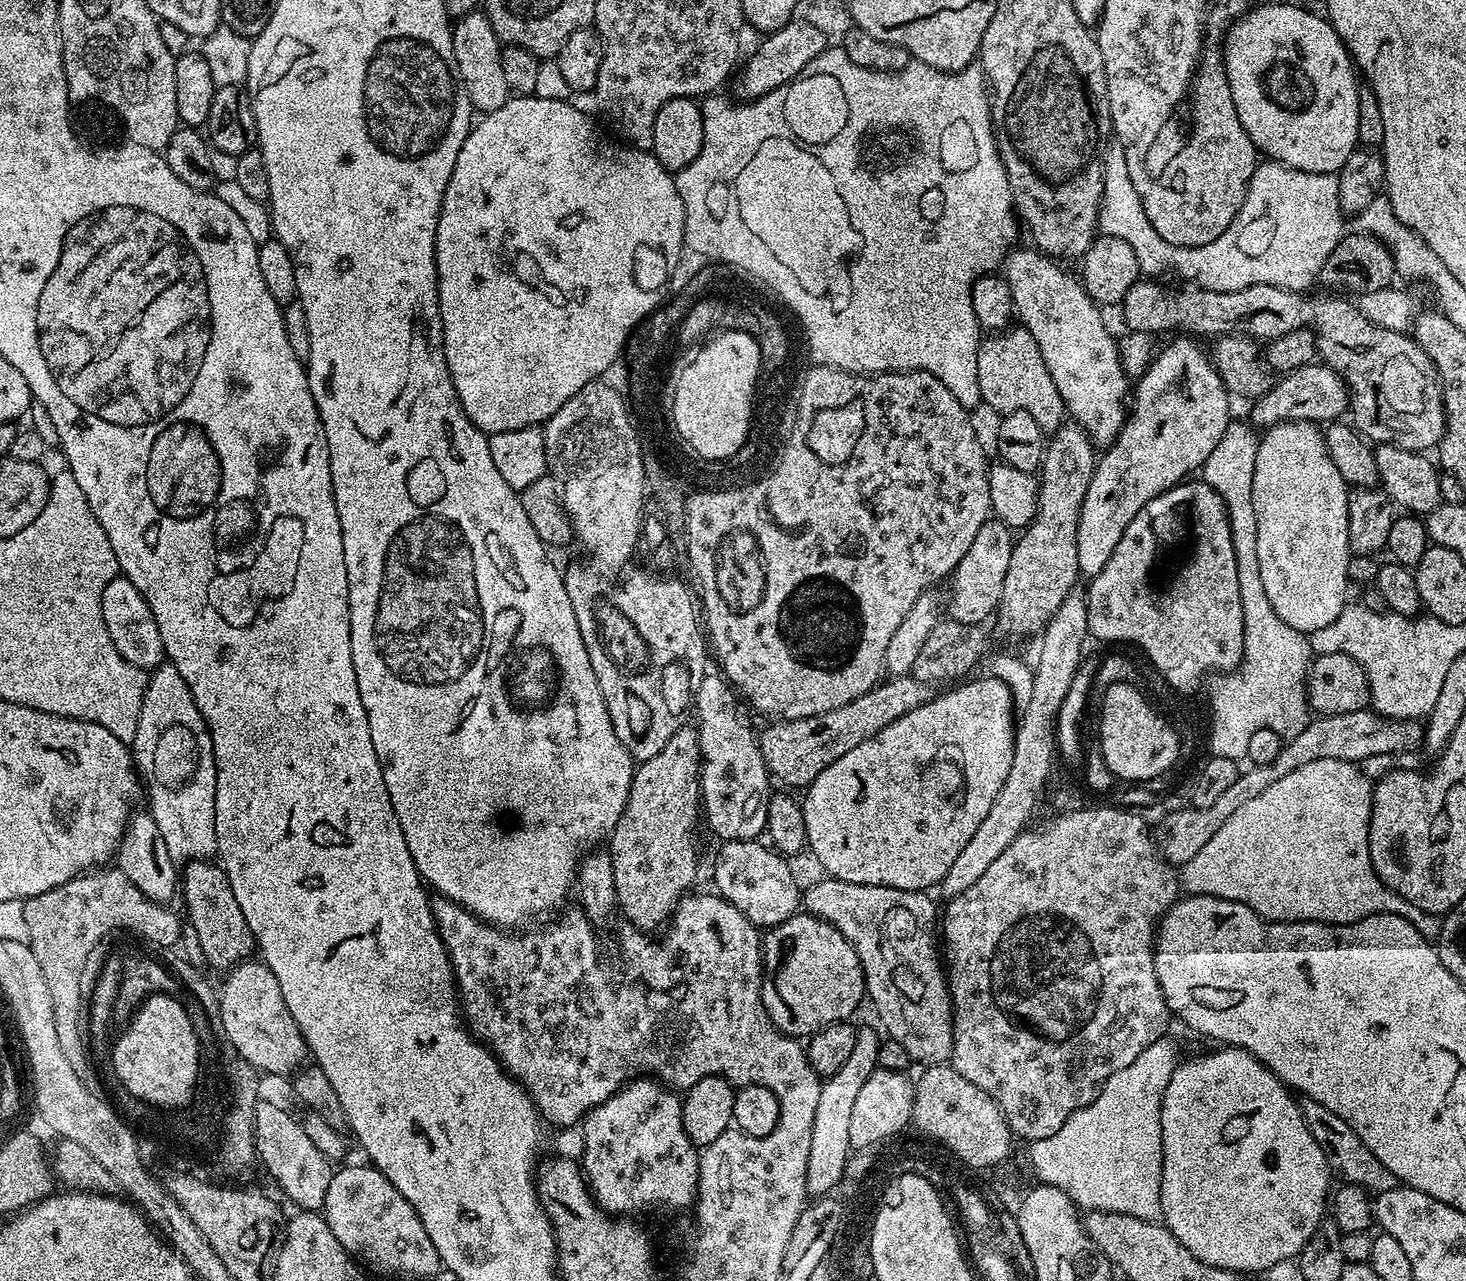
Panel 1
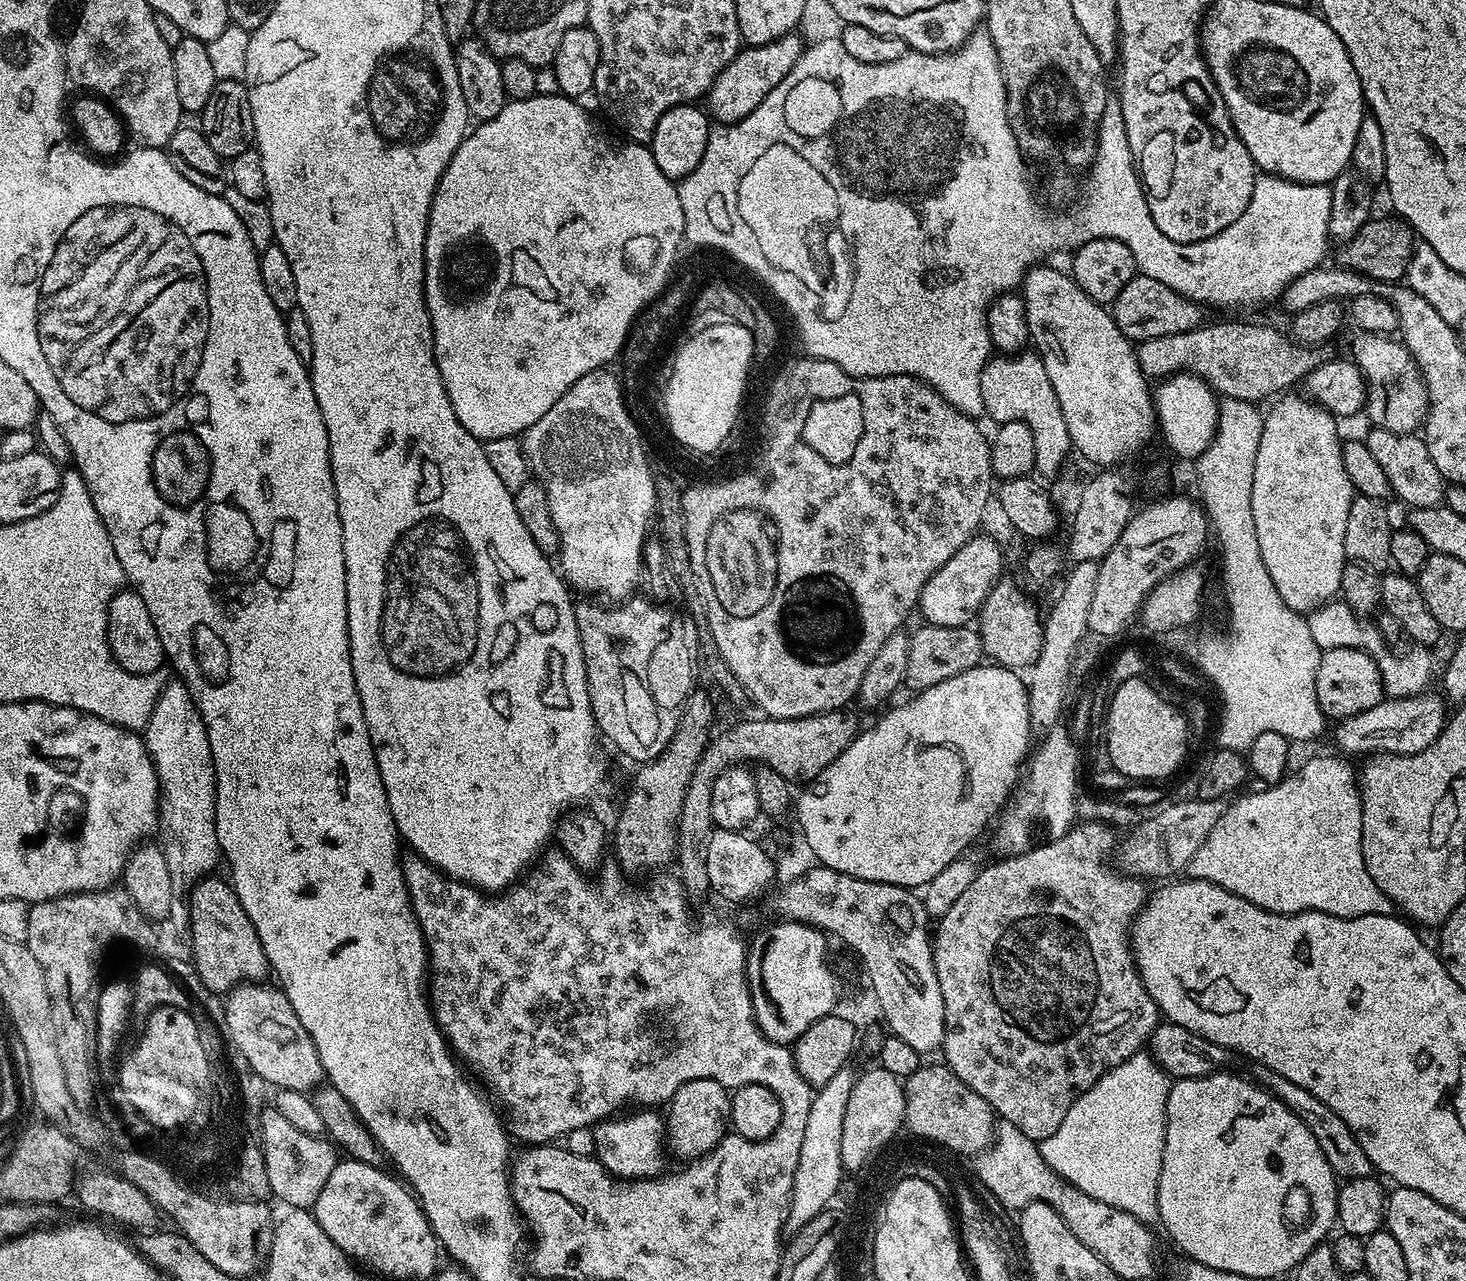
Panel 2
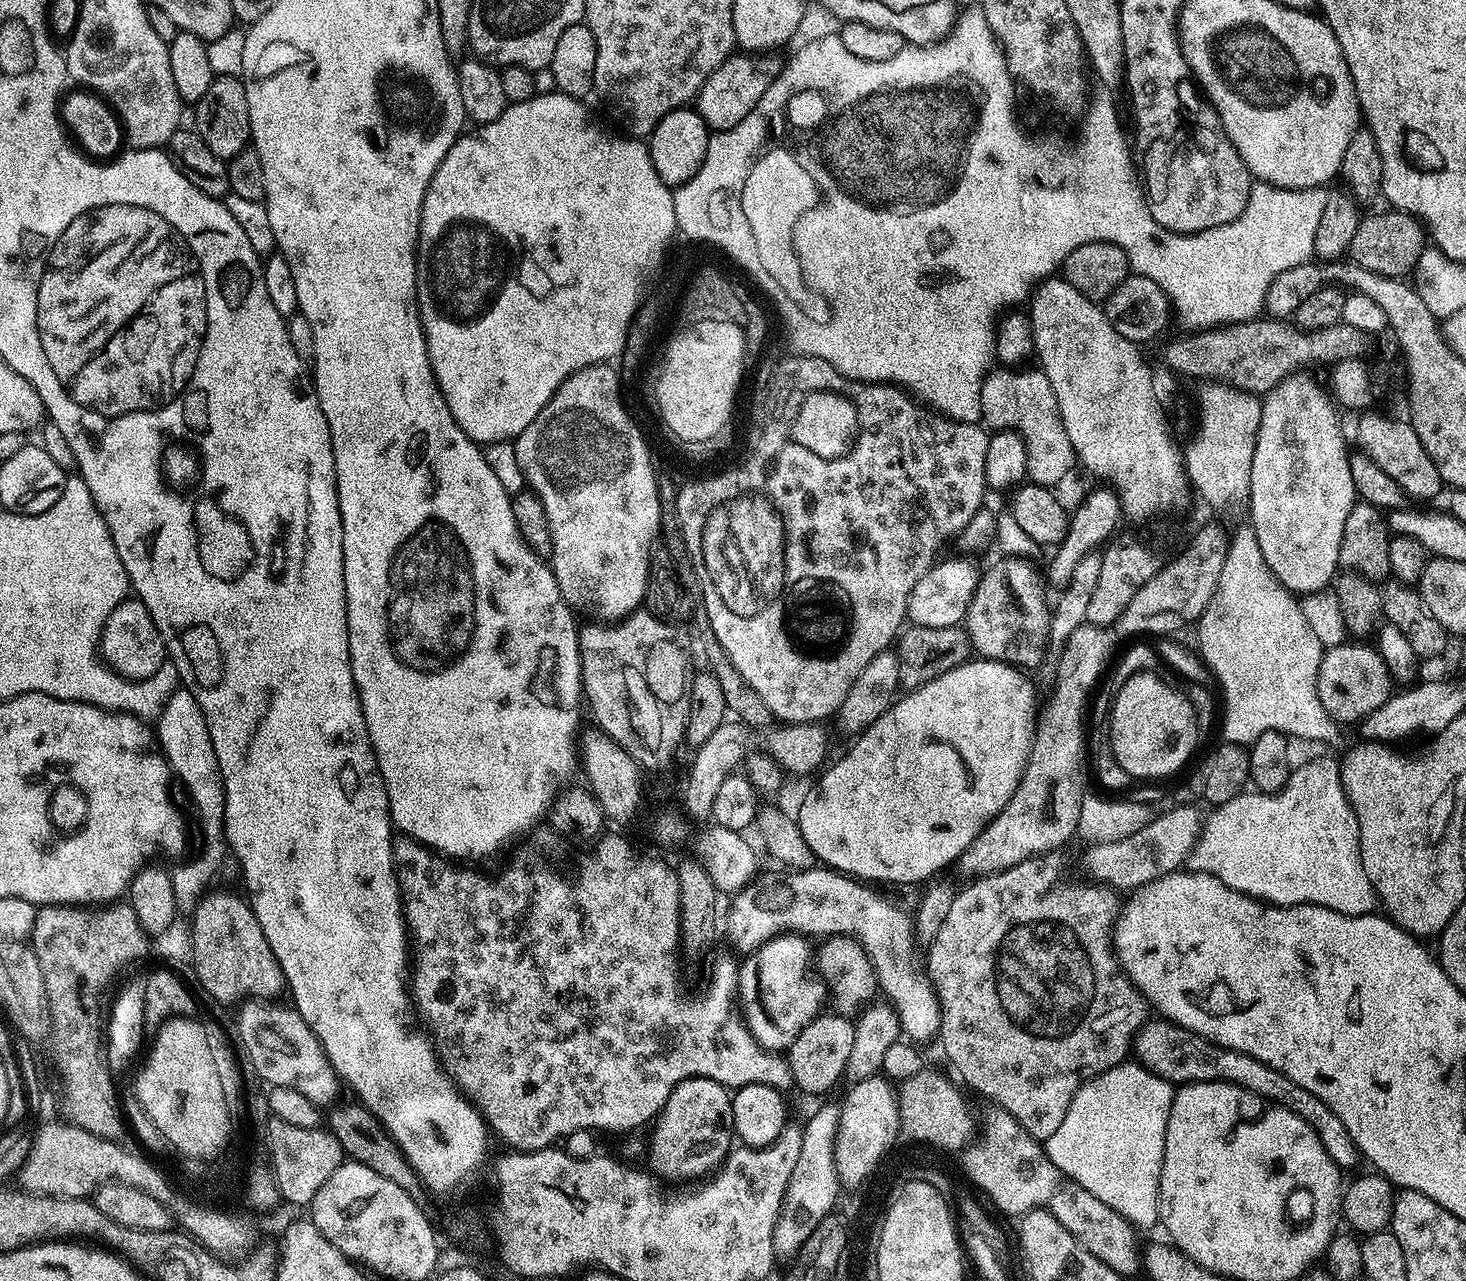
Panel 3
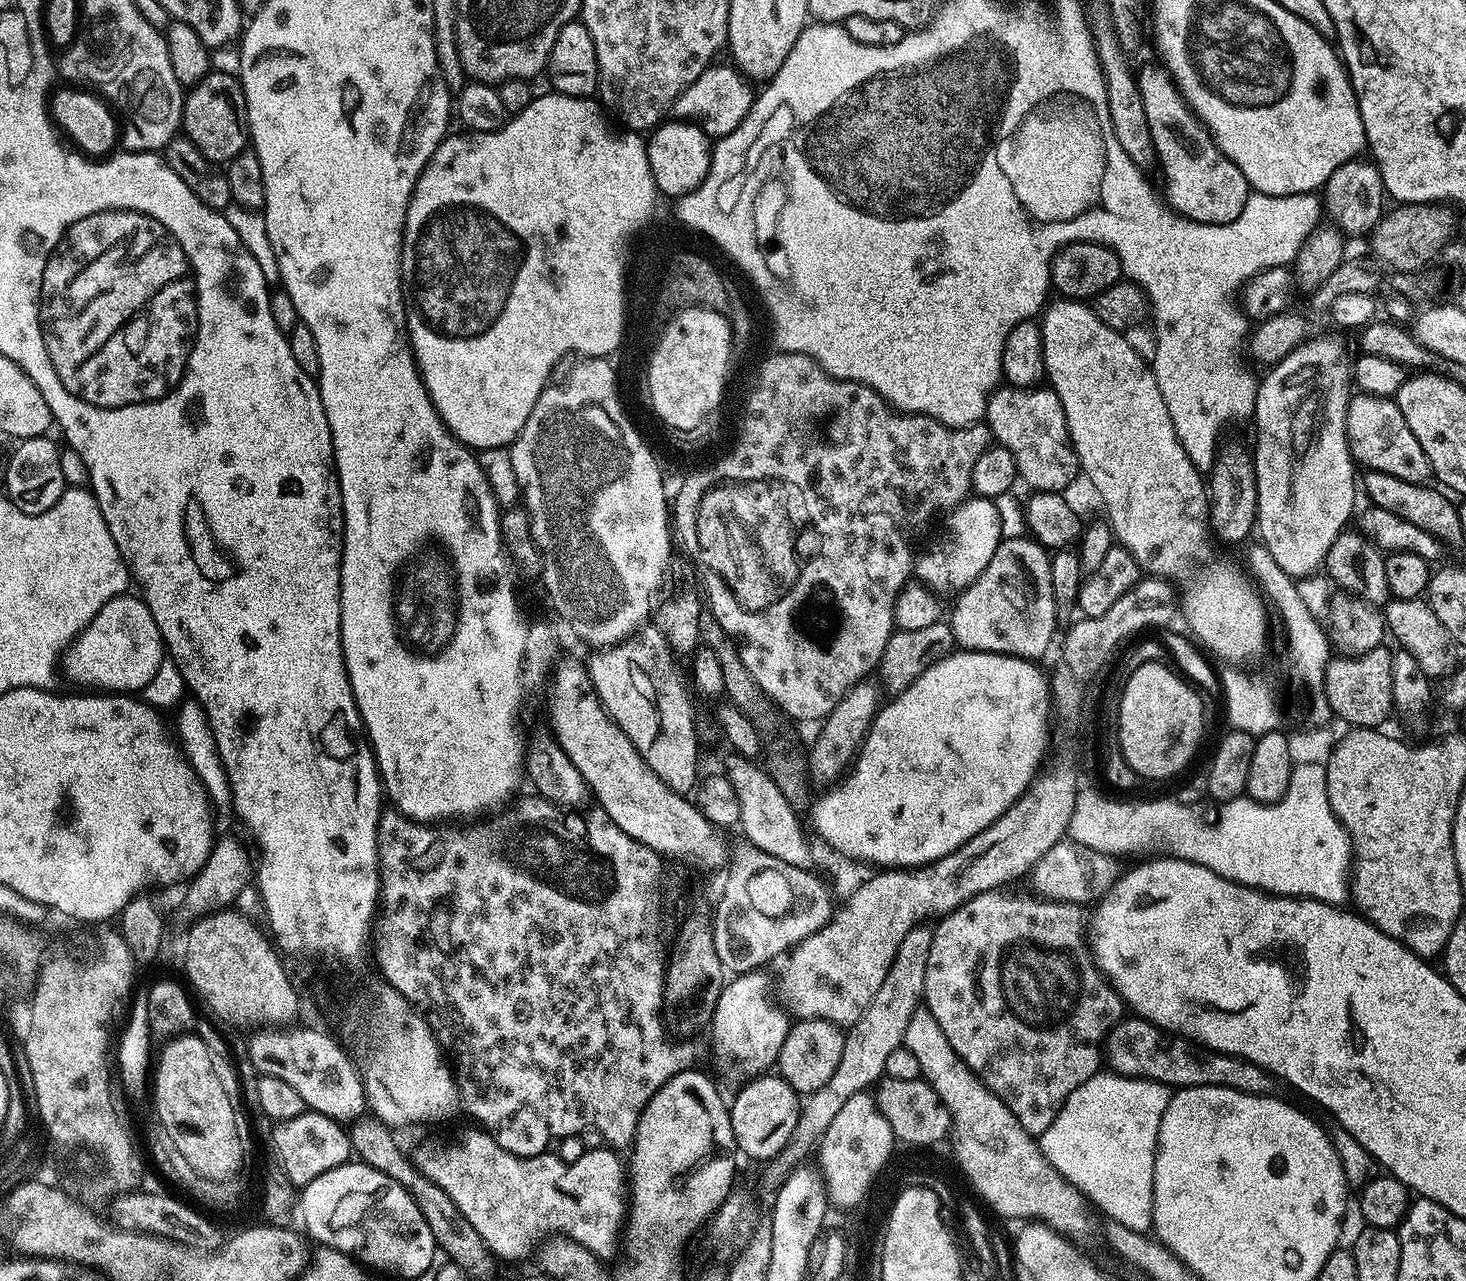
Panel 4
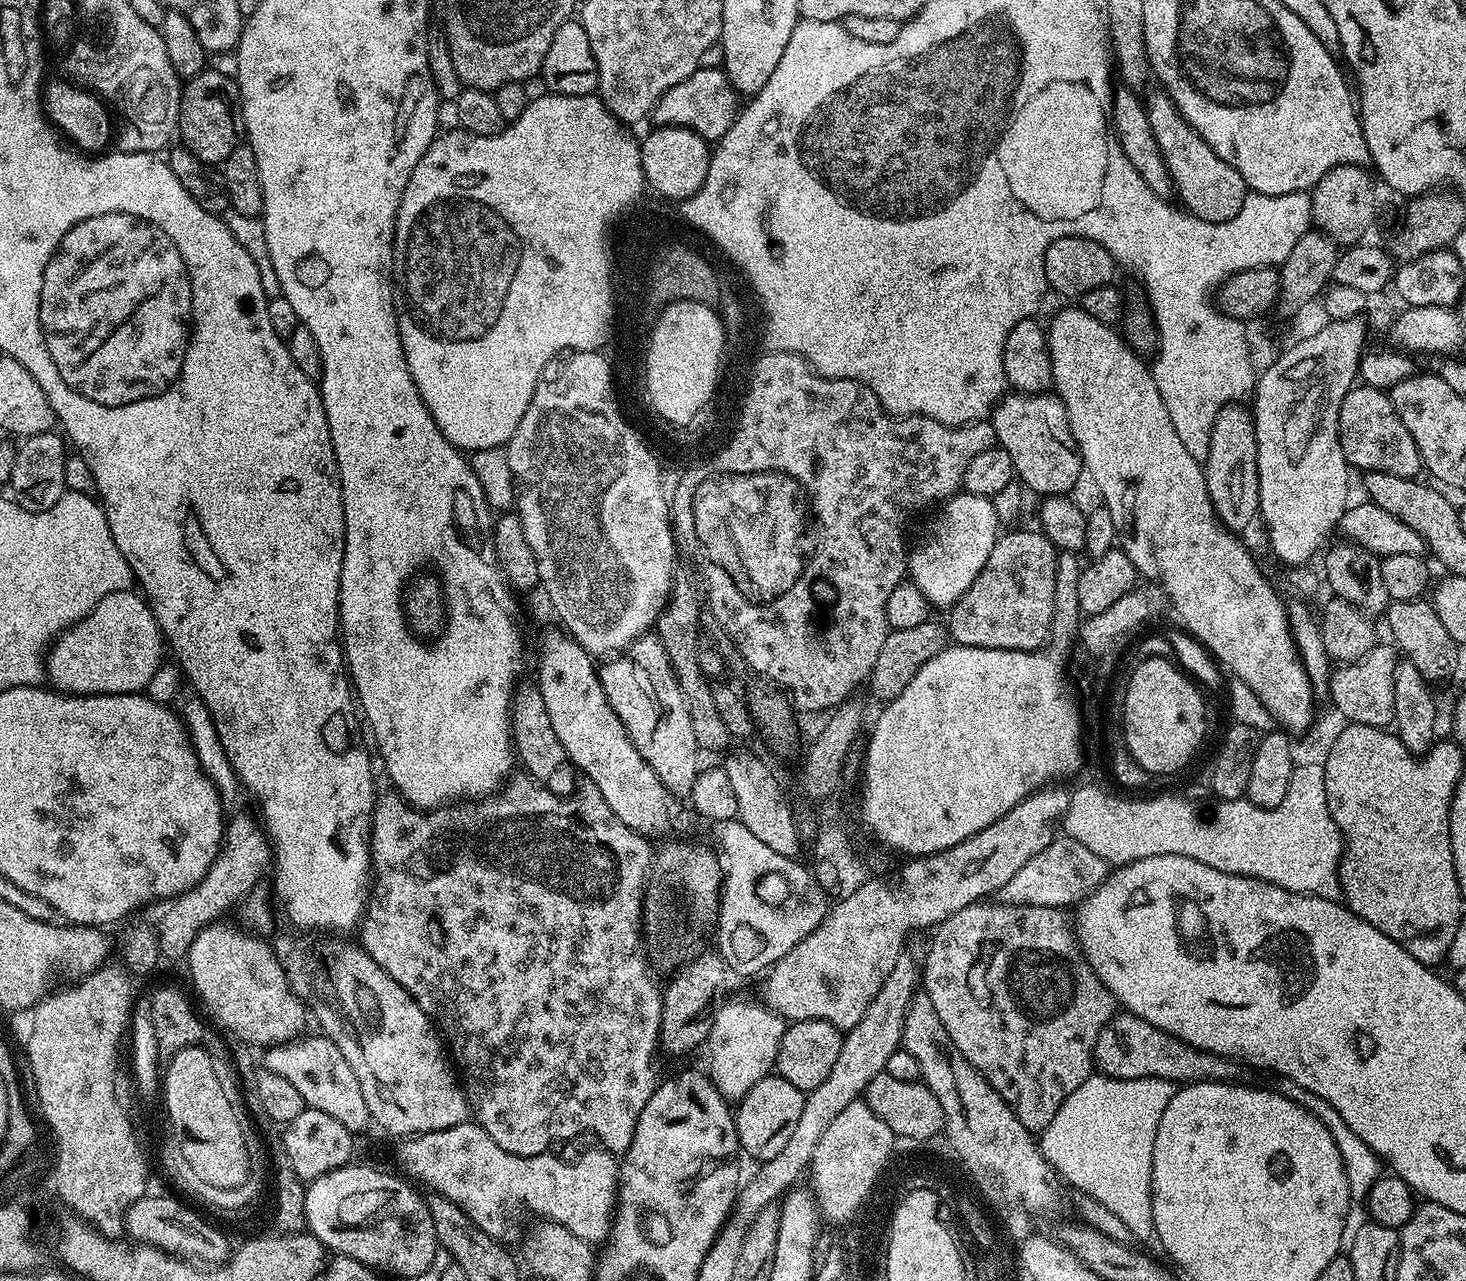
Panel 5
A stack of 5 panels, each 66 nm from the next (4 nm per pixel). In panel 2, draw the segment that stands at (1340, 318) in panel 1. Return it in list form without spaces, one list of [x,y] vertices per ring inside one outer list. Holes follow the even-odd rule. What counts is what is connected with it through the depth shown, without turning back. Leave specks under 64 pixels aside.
[[[1139,274],[1132,276],[1130,282],[1122,286],[1122,294],[1118,294],[1118,298],[1112,301],[1110,311],[1118,330],[1122,330],[1124,337],[1133,342],[1189,332],[1202,324],[1201,309],[1194,306],[1191,300],[1158,282],[1158,278]],[[1360,332],[1352,340],[1351,359],[1360,368],[1367,384],[1366,415],[1372,419],[1371,423],[1377,428],[1385,428],[1394,434],[1415,433],[1423,425],[1426,411],[1426,393],[1424,379],[1416,360],[1408,352],[1408,345],[1388,334],[1379,332]]]

